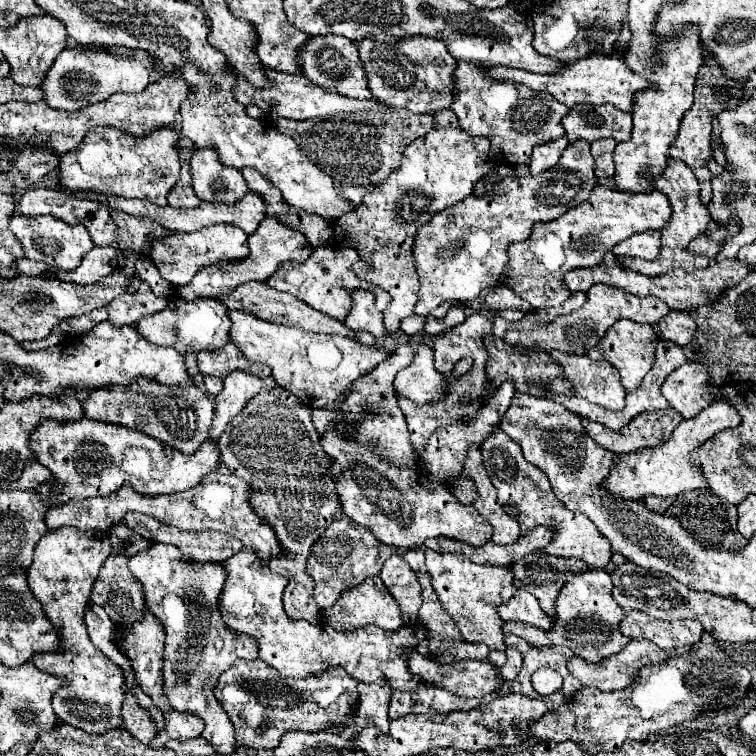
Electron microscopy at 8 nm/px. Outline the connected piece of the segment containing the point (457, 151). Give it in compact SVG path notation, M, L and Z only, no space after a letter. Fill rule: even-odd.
M450 108L434 112L432 118L434 128L406 148L400 168L396 168L378 190L366 194L356 210L334 222L336 236L360 252L360 262L354 264L356 276L384 288L392 296L392 304L384 310L388 332L396 332L400 320L414 314L418 300L420 280L416 276L416 262L412 260L416 230L426 224L434 212L470 196L474 182L494 168L494 156L486 136L468 136Z

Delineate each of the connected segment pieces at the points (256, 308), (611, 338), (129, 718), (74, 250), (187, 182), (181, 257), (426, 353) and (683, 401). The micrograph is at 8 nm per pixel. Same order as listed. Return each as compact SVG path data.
M250 282L250 284L238 286L230 296L222 298L222 302L228 308L246 308L248 312L254 312L256 316L262 316L262 318L268 318L268 320L274 320L274 322L280 322L280 324L286 324L286 326L294 326L294 328L300 328L300 330L307 332L342 334L342 336L348 336L348 338L358 336L358 332L348 328L344 322L332 320L330 316L324 316L324 312L316 312L314 308L308 308L302 300L296 300L292 294L278 292L278 290L270 288L266 282Z
M618 320L614 324L614 328L606 332L604 340L598 342L596 348L590 348L588 356L598 356L598 358L610 362L612 366L616 366L620 372L620 378L622 378L622 386L628 392L636 389L651 369L656 344L658 344L658 336L652 332L652 328L648 324L632 324L632 320Z
M124 684L124 712L122 712L124 728L134 734L142 744L148 744L156 736L156 722L152 720L150 712L138 704L138 698Z
M14 214L10 220L10 228L12 228L12 234L20 240L22 248L24 248L24 256L28 260L40 260L40 262L58 266L62 270L74 270L80 264L84 252L94 248L86 228L80 228L80 224L68 226L62 220L56 220L52 216Z
M188 162L182 164L180 178L168 194L168 204L176 206L176 208L194 208L196 204L200 204L200 200L196 198L196 194L192 190L192 178L190 178L190 164Z
M214 224L214 226L206 226L198 232L172 232L164 238L152 238L148 242L148 256L150 260L156 264L156 268L160 270L162 278L168 280L174 286L180 284L188 284L192 280L192 276L210 264L216 264L220 260L240 260L244 256L248 256L248 242L246 242L246 232L230 226L230 224Z
M420 334L420 338L414 362L396 374L394 390L414 404L432 404L432 400L440 400L440 396L448 392L448 380L444 380L442 372L436 372L432 342L424 334Z
M688 362L672 372L662 384L662 394L684 418L696 416L702 408L710 404L710 398L720 392L720 388L706 388L708 372L704 366Z

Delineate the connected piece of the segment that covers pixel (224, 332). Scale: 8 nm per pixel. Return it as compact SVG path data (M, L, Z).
M174 298L172 308L164 308L164 312L156 312L156 316L148 316L148 320L142 320L140 324L134 324L136 332L144 336L148 342L158 346L172 346L182 356L190 352L202 352L202 350L216 350L222 348L228 342L230 332L230 318L226 314L226 306L212 298L198 298L194 302L184 302Z

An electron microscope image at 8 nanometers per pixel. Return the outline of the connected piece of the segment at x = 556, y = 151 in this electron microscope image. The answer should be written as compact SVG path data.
M566 136L558 138L558 140L552 140L552 142L546 142L542 146L536 146L534 152L532 152L532 160L530 160L530 174L540 174L552 166L558 164L560 156L562 156L562 150L570 144L570 140Z

